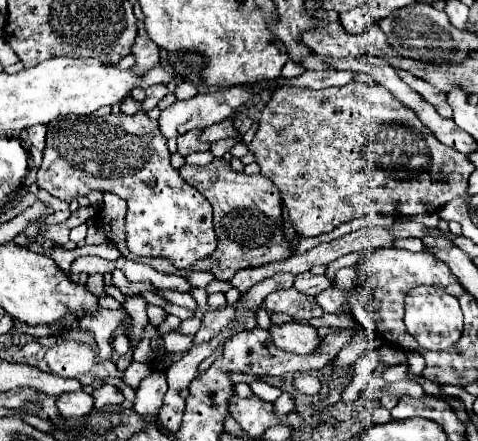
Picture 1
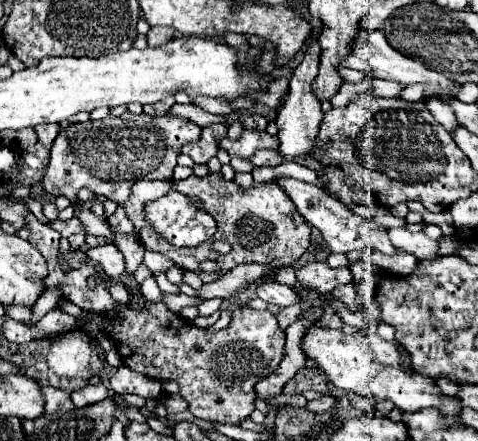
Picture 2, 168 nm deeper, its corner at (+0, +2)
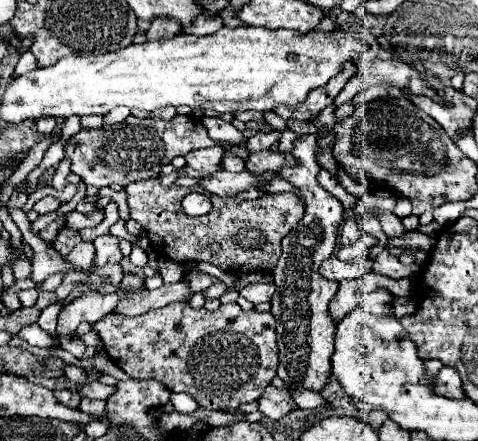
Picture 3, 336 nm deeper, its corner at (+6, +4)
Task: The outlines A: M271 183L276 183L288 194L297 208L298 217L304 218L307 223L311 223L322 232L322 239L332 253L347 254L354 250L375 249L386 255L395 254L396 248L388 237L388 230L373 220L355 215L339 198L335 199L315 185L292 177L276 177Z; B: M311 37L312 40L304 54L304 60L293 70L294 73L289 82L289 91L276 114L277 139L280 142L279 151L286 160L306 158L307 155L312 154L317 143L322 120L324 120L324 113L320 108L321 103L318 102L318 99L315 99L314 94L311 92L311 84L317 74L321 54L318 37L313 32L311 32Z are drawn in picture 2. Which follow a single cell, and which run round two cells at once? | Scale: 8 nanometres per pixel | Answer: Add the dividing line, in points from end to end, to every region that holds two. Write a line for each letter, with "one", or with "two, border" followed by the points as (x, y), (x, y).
A: one
B: one

